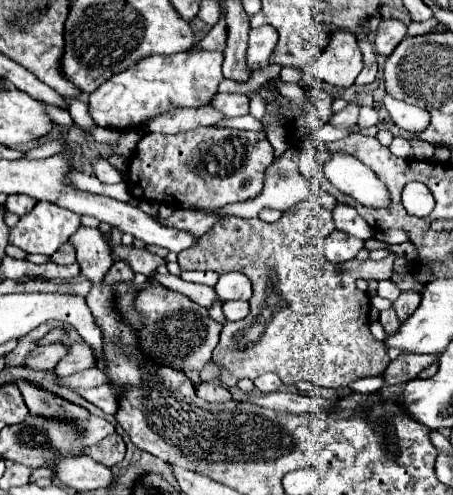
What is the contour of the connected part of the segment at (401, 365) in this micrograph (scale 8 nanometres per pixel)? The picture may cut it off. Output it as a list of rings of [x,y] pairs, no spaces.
[[[400,353],[394,361],[390,361],[386,371],[382,373],[384,385],[398,385],[398,383],[406,383],[410,379],[416,379],[416,375],[434,361],[436,361],[436,355]]]

